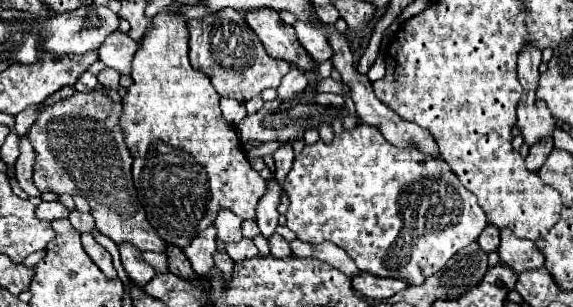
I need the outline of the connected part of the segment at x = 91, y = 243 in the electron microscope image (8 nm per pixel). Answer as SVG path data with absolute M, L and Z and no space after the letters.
M82 234L82 246L84 246L86 254L92 258L92 262L104 272L104 276L116 278L116 268L114 268L114 264L112 264L112 256L108 254L106 248L102 248L102 246L92 238L92 234Z

